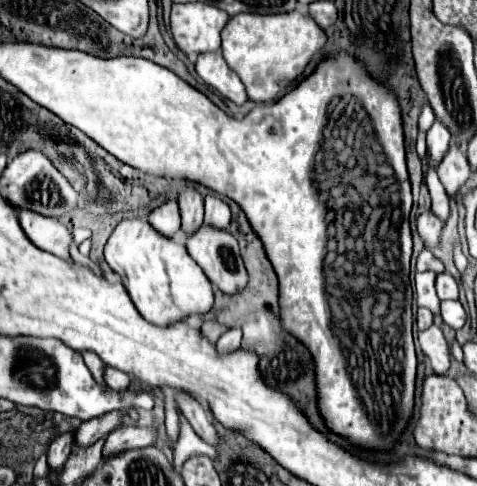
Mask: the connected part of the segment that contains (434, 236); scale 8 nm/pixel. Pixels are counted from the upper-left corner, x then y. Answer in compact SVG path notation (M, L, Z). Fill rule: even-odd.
M424 212L418 218L418 232L426 244L438 244L442 234L442 222L432 212Z

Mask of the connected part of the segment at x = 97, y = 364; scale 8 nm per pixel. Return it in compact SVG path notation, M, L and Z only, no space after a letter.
M82 352L82 358L84 358L84 362L86 362L88 370L92 372L94 380L96 380L96 382L100 382L100 384L104 384L104 380L102 380L102 370L104 370L104 364L100 362L100 358L98 358L94 352Z

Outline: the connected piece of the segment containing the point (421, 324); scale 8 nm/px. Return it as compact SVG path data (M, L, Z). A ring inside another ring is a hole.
M418 308L416 312L416 326L418 330L426 330L432 326L432 312L426 308Z

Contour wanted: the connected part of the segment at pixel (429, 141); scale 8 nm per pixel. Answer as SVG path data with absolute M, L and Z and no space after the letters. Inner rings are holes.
M436 120L434 126L430 128L430 132L426 136L426 148L428 148L430 162L436 168L450 148L450 132L446 130L446 126L442 126L442 122Z

